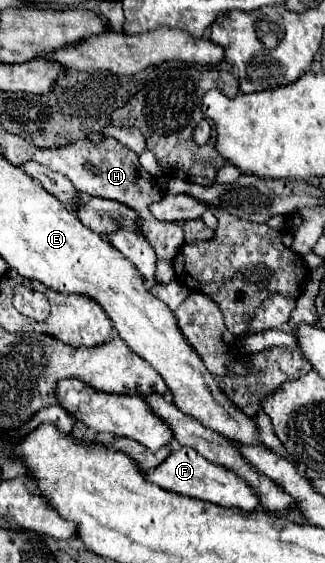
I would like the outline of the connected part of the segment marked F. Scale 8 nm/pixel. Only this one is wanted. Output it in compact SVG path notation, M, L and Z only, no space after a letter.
M178 448L174 450L156 470L152 470L152 474L146 474L150 482L162 486L164 490L170 492L178 492L178 494L186 494L198 500L210 500L212 504L218 506L234 506L234 508L242 508L242 510L256 510L260 506L260 500L256 496L256 490L244 480L240 478L236 472L212 464L210 460L206 460L202 454L198 454L192 448Z

